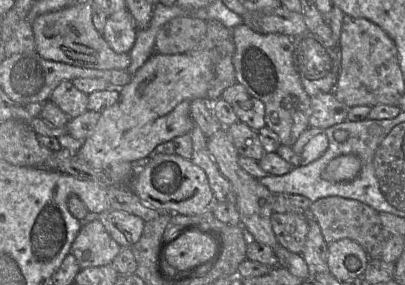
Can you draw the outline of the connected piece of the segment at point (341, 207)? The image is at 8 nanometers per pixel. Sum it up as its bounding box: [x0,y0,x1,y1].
[308,196,383,258]

